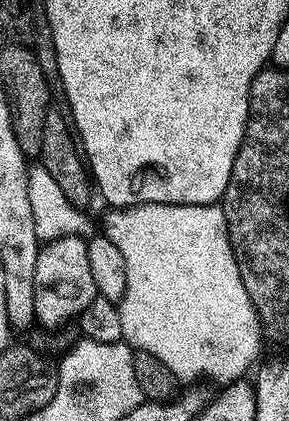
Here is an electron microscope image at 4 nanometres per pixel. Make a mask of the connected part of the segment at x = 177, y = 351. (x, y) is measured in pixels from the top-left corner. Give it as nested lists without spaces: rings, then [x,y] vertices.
[[[142,203],[139,207],[124,207],[122,209],[108,210],[108,215],[103,219],[103,227],[101,223],[102,234],[107,236],[109,241],[113,241],[113,245],[117,245],[118,251],[121,253],[121,257],[125,257],[125,297],[120,303],[117,304],[119,312],[121,313],[121,329],[123,330],[123,339],[135,351],[144,351],[145,353],[153,353],[153,357],[157,357],[157,361],[161,361],[161,365],[165,365],[165,369],[169,369],[174,373],[176,380],[183,381],[183,379],[191,379],[187,381],[195,381],[198,375],[208,375],[211,379],[216,379],[219,385],[226,385],[228,383],[234,383],[242,380],[243,375],[247,370],[252,370],[251,362],[259,355],[259,339],[261,340],[261,328],[259,325],[259,318],[257,317],[253,305],[249,301],[249,293],[245,293],[245,285],[241,281],[241,273],[237,269],[237,261],[233,257],[233,249],[229,245],[229,237],[227,236],[227,222],[225,221],[225,213],[222,206],[206,203],[205,205],[177,205],[176,203]]]

